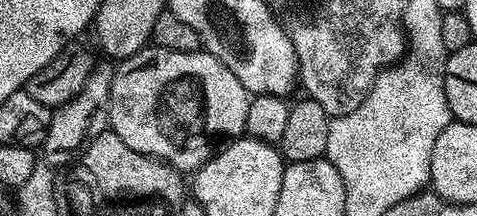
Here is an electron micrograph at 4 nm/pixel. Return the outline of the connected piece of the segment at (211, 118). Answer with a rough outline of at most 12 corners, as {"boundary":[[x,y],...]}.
{"boundary":[[204,49],[120,59],[109,126],[196,172],[251,95]]}

